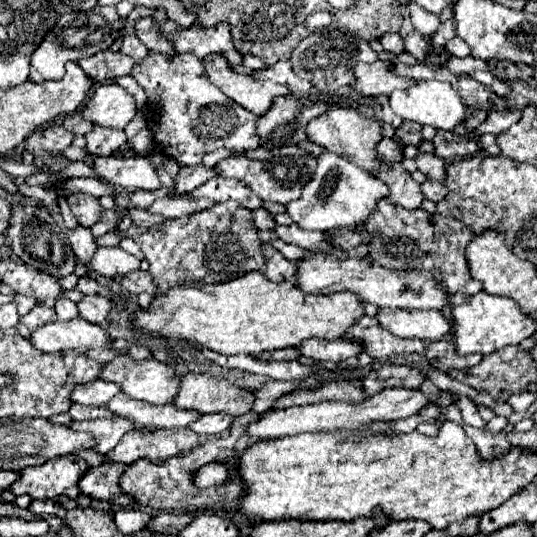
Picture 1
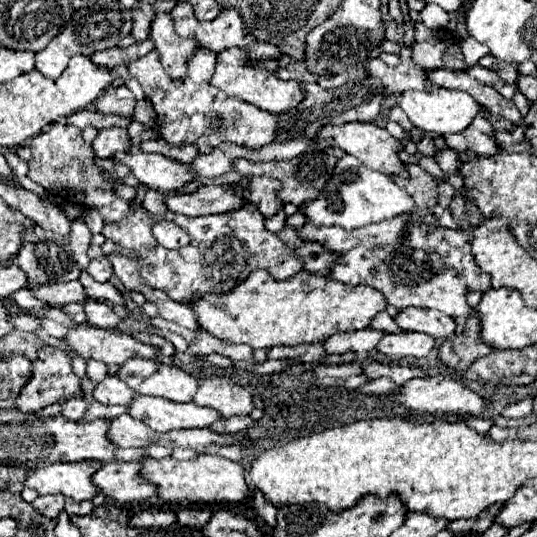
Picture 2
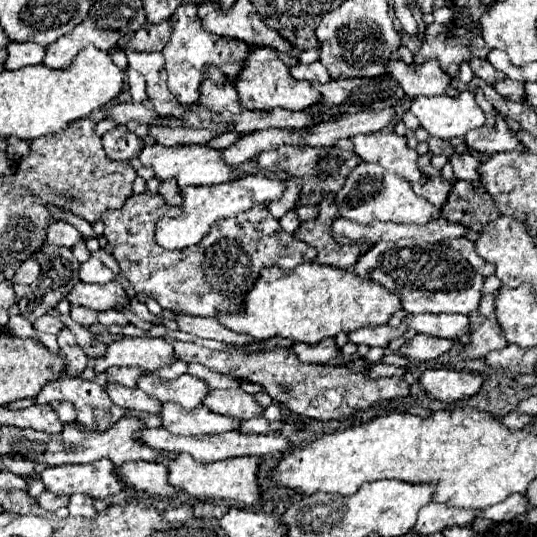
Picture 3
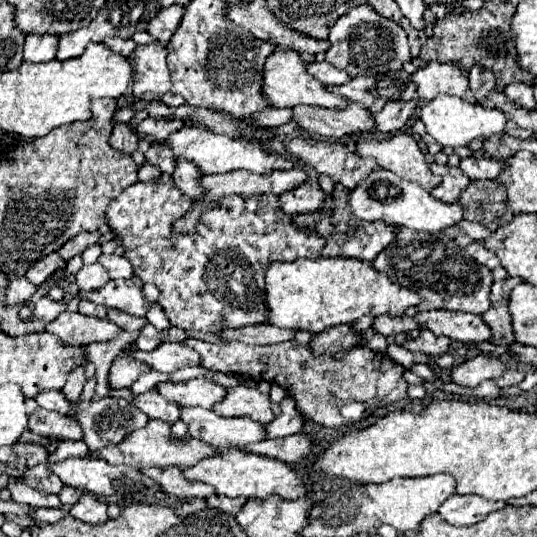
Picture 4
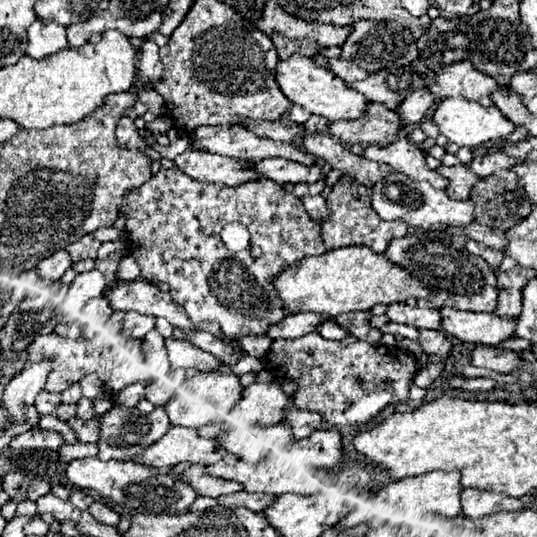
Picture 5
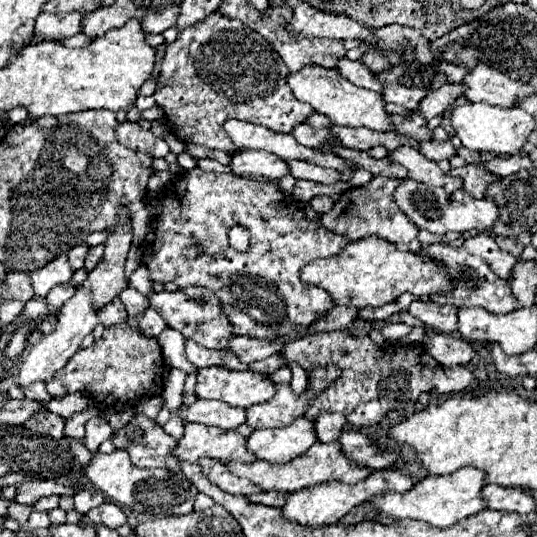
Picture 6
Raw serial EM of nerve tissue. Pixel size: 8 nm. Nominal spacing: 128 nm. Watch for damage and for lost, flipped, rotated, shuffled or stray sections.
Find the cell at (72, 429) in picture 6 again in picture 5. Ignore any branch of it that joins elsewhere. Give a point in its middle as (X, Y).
(84, 408)

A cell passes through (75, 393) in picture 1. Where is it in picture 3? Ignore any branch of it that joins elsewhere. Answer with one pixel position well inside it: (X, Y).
(123, 397)

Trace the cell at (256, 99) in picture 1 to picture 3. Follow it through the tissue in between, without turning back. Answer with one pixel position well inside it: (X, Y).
(267, 83)

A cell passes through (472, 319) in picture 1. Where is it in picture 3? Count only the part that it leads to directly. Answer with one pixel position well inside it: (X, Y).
(526, 324)

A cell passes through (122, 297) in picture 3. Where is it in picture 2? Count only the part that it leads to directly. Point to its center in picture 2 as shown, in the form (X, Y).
(73, 292)

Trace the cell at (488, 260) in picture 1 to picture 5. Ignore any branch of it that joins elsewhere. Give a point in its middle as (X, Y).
(535, 243)

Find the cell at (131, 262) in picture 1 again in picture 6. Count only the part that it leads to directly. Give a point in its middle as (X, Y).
(77, 320)

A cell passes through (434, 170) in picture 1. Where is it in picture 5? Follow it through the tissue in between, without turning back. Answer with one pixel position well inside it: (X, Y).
(486, 166)

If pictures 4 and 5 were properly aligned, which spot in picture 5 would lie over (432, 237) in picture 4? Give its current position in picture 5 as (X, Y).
(429, 235)

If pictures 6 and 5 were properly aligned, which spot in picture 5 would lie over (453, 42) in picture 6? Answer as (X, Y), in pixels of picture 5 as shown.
(450, 40)

